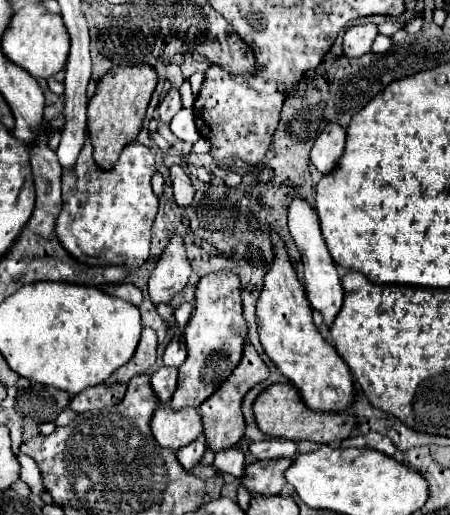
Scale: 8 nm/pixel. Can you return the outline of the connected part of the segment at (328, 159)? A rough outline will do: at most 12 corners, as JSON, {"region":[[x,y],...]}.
{"region":[[327,124],[311,148],[321,174],[337,166],[345,128]]}

